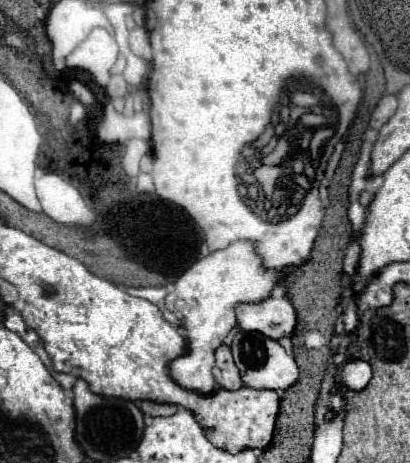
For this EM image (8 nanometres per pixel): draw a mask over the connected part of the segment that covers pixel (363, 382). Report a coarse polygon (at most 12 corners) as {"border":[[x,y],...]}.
{"border":[[346,360],[336,382],[340,390],[360,392],[372,378],[364,360]]}

